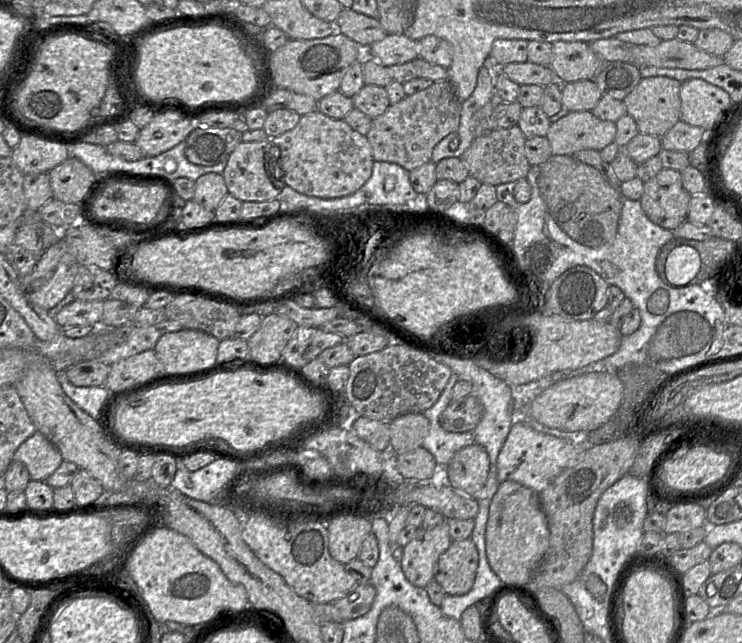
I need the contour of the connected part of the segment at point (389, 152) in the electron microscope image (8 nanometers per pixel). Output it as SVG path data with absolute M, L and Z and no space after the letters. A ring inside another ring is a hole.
M449 80L432 82L426 89L406 96L398 103L390 104L383 114L372 119L370 130L366 135L374 161L397 164L408 172L431 161L434 147L458 129L460 113L461 102Z

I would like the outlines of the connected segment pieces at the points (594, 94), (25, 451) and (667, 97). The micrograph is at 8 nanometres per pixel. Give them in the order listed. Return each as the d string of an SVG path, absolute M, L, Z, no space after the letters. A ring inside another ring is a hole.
M594 79L561 83L562 108L566 108L568 112L591 111L601 97Z
M36 431L15 451L13 461L22 462L31 480L46 480L63 462L57 447L42 433Z
M646 77L622 100L626 114L635 121L639 133L661 138L680 120L680 86L680 82L669 77Z

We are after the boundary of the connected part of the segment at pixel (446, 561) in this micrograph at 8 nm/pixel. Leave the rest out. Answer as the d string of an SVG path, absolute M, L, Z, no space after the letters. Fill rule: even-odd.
M470 538L452 541L438 559L434 580L447 595L465 595L474 585L478 561L478 550Z

